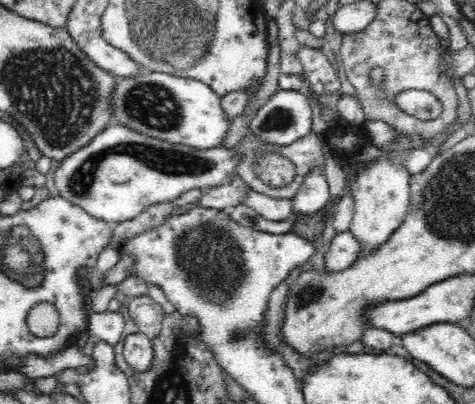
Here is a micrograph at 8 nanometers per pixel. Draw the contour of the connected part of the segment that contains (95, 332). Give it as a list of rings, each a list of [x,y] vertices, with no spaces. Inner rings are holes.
[[[90,310],[87,312],[86,327],[89,330],[90,336],[96,341],[103,341],[105,344],[116,346],[123,340],[123,320],[122,310],[117,314],[109,313],[94,313]]]

